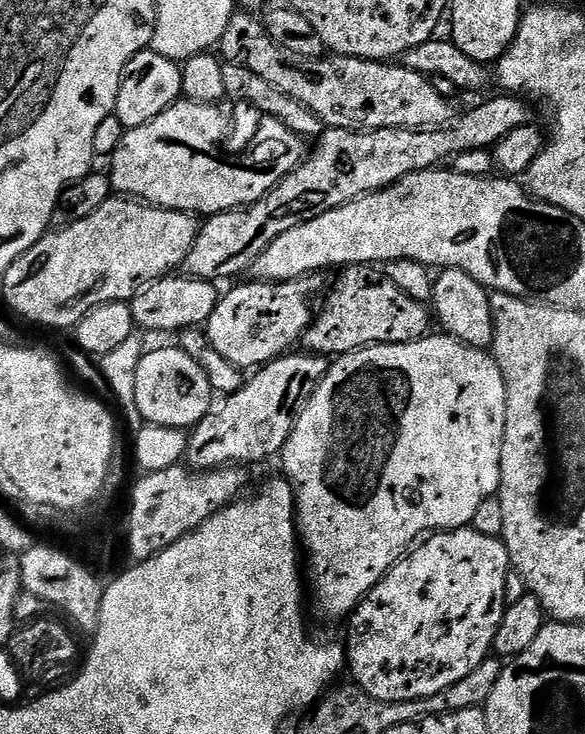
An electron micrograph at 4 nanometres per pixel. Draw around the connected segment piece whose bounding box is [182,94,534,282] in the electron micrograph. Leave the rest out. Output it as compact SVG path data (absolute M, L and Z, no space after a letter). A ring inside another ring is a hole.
M499 94L493 100L488 100L485 104L480 104L477 108L472 108L460 121L457 119L456 132L448 132L449 130L417 130L415 128L379 128L373 132L351 132L345 128L328 128L325 131L324 135L319 137L315 141L316 149L311 149L310 155L305 159L303 164L299 164L297 168L288 175L285 180L278 182L278 186L274 186L274 190L270 190L266 195L264 195L261 200L254 202L253 204L248 205L246 208L235 208L229 212L219 212L217 216L209 216L203 221L203 224L200 228L200 234L196 239L196 242L190 254L185 258L182 265L183 271L189 276L198 278L199 280L210 280L213 282L221 282L220 280L228 280L231 276L236 276L239 272L247 273L251 269L252 263L262 254L262 250L266 250L266 246L270 246L270 242L274 242L274 238L278 238L278 234L286 234L286 230L290 230L294 226L299 224L304 224L310 218L314 218L318 214L322 214L326 210L334 210L338 206L342 206L346 202L351 200L356 200L360 196L365 196L367 192L377 192L382 190L386 186L391 184L397 184L402 178L406 178L406 174L414 174L415 172L425 172L427 168L434 168L440 165L443 165L443 160L451 161L453 157L461 152L473 152L479 148L485 150L495 149L496 144L502 139L506 138L506 134L510 134L514 130L518 130L522 126L533 123L534 117L532 117L532 112L528 109L529 101L527 99L521 98L516 94Z

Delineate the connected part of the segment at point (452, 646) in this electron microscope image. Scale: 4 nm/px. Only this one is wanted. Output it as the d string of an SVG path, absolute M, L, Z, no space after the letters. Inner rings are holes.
M472 526L429 535L384 575L347 621L346 660L356 679L353 681L384 704L424 700L454 686L454 682L462 682L493 651L492 643L504 617L509 571L503 539L479 533Z

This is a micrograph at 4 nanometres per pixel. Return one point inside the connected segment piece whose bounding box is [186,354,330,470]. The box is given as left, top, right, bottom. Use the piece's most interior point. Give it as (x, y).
(255, 422)

